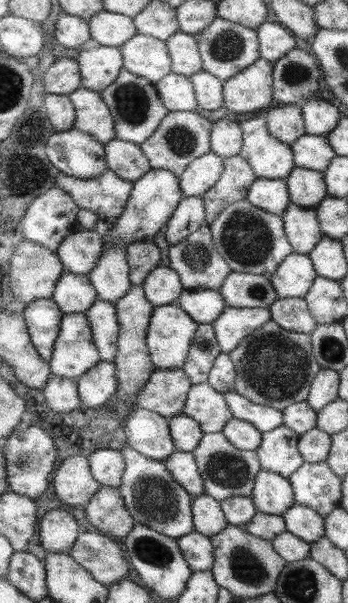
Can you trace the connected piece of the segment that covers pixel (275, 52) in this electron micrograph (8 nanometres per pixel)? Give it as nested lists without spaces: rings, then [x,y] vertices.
[[[266,21],[258,29],[261,42],[261,57],[271,62],[285,58],[296,49],[296,36],[284,26],[276,25],[276,21]]]

